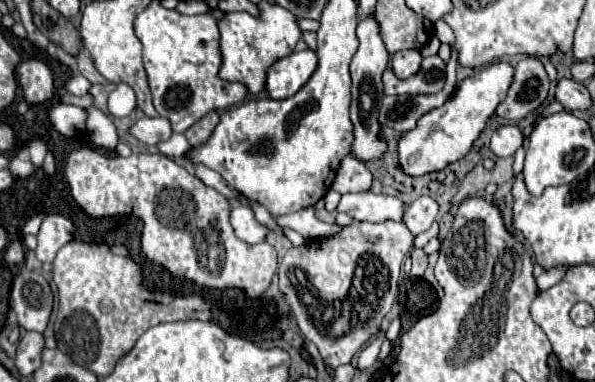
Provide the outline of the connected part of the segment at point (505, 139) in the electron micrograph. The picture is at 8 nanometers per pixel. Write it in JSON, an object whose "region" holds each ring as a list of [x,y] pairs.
{"region":[[[507,125],[507,127],[499,127],[493,137],[491,137],[491,151],[497,157],[509,157],[513,155],[519,147],[523,145],[523,135],[519,131],[519,127],[515,125]]]}

